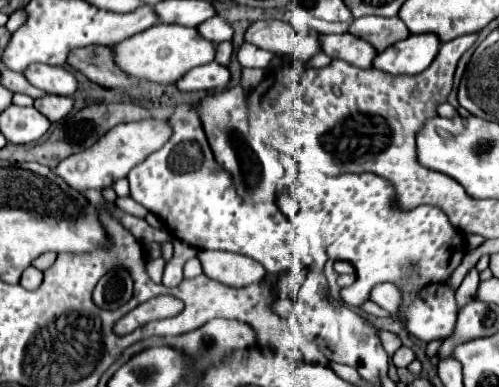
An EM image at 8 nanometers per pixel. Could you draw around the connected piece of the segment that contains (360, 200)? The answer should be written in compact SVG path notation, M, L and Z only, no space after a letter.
M322 175L318 183L310 183L306 197L310 205L320 205L330 215L326 229L328 257L350 261L356 269L356 283L340 292L341 301L348 305L358 307L368 301L372 287L378 283L394 283L402 293L416 291L424 283L444 283L466 253L464 235L450 225L440 207L418 205L412 211L392 207L394 189L378 175Z

